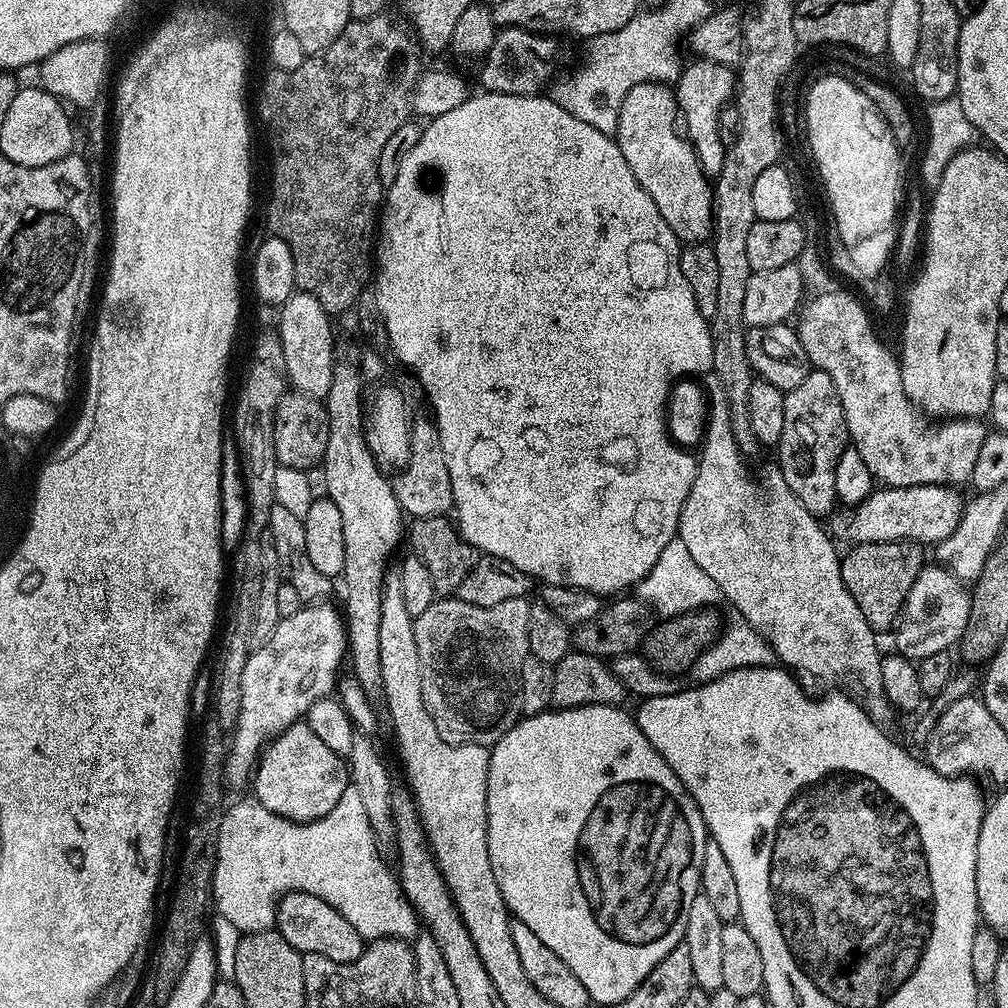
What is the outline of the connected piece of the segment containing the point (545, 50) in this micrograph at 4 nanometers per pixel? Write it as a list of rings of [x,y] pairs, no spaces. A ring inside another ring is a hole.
[[[501,27],[496,33],[492,49],[479,65],[479,87],[486,92],[511,96],[534,96],[543,93],[546,85],[553,79],[552,68],[548,65],[548,59],[556,52],[556,44],[552,40],[555,39],[544,34],[527,32],[524,28]]]

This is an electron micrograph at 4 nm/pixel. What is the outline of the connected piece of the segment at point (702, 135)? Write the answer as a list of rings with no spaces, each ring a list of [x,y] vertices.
[[[703,58],[693,59],[693,64],[683,69],[674,84],[674,95],[679,119],[682,121],[686,139],[696,151],[696,160],[704,175],[714,178],[722,170],[726,146],[720,140],[718,126],[720,112],[729,107],[736,90],[737,73],[727,64],[719,64]]]

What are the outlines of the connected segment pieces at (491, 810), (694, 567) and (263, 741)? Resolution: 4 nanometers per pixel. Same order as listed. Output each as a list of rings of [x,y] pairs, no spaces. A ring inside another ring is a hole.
[[[587,704],[577,708],[545,710],[538,713],[537,716],[524,716],[517,719],[515,726],[490,748],[492,757],[488,775],[488,845],[490,846],[490,866],[494,866],[494,878],[498,878],[498,890],[502,890],[502,898],[506,902],[509,913],[515,919],[526,922],[526,926],[530,926],[530,930],[534,930],[534,934],[538,934],[539,940],[546,942],[546,946],[550,946],[550,950],[554,950],[554,954],[558,954],[558,958],[562,958],[562,962],[566,962],[566,966],[570,966],[570,970],[574,970],[574,974],[578,974],[582,986],[586,986],[586,994],[590,994],[592,1004],[596,1006],[598,1004],[614,1006],[625,1000],[630,994],[634,994],[634,990],[643,982],[646,974],[650,974],[650,970],[654,966],[658,966],[658,962],[662,962],[662,958],[666,958],[666,954],[670,954],[670,950],[674,950],[674,946],[678,946],[683,941],[686,922],[690,918],[690,902],[694,902],[694,898],[700,892],[700,871],[702,870],[704,847],[710,838],[708,830],[704,826],[702,814],[698,810],[694,798],[690,798],[686,786],[682,786],[682,782],[676,777],[674,770],[670,770],[666,758],[662,758],[662,754],[658,754],[658,750],[654,750],[654,746],[650,746],[650,738],[646,738],[646,734],[642,734],[635,719],[629,713],[627,716],[623,712],[624,710],[623,707],[615,704]]]
[[[679,538],[668,543],[666,550],[658,554],[654,570],[650,570],[646,578],[634,585],[634,592],[660,618],[681,616],[683,612],[699,612],[709,606],[716,606],[712,604],[721,603],[722,600],[718,586],[714,586],[714,581],[706,575],[706,570],[694,562],[690,550],[686,550],[686,542]]]
[[[312,602],[302,606],[294,614],[282,616],[274,634],[270,634],[267,642],[259,645],[249,656],[246,670],[242,670],[242,706],[230,732],[230,747],[224,764],[224,779],[229,789],[244,788],[247,784],[249,787],[260,753],[264,751],[268,741],[291,724],[303,721],[314,702],[333,695],[341,675],[340,663],[343,660],[345,663],[349,649],[345,617],[337,605],[335,608],[328,603],[332,602]]]

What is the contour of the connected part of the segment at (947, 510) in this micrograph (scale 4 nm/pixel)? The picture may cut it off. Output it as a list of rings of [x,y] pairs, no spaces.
[[[947,484],[906,486],[889,488],[880,486],[873,490],[862,503],[855,505],[845,516],[836,520],[837,537],[845,536],[853,545],[907,540],[921,546],[935,546],[950,538],[964,513],[965,501],[955,487]]]

